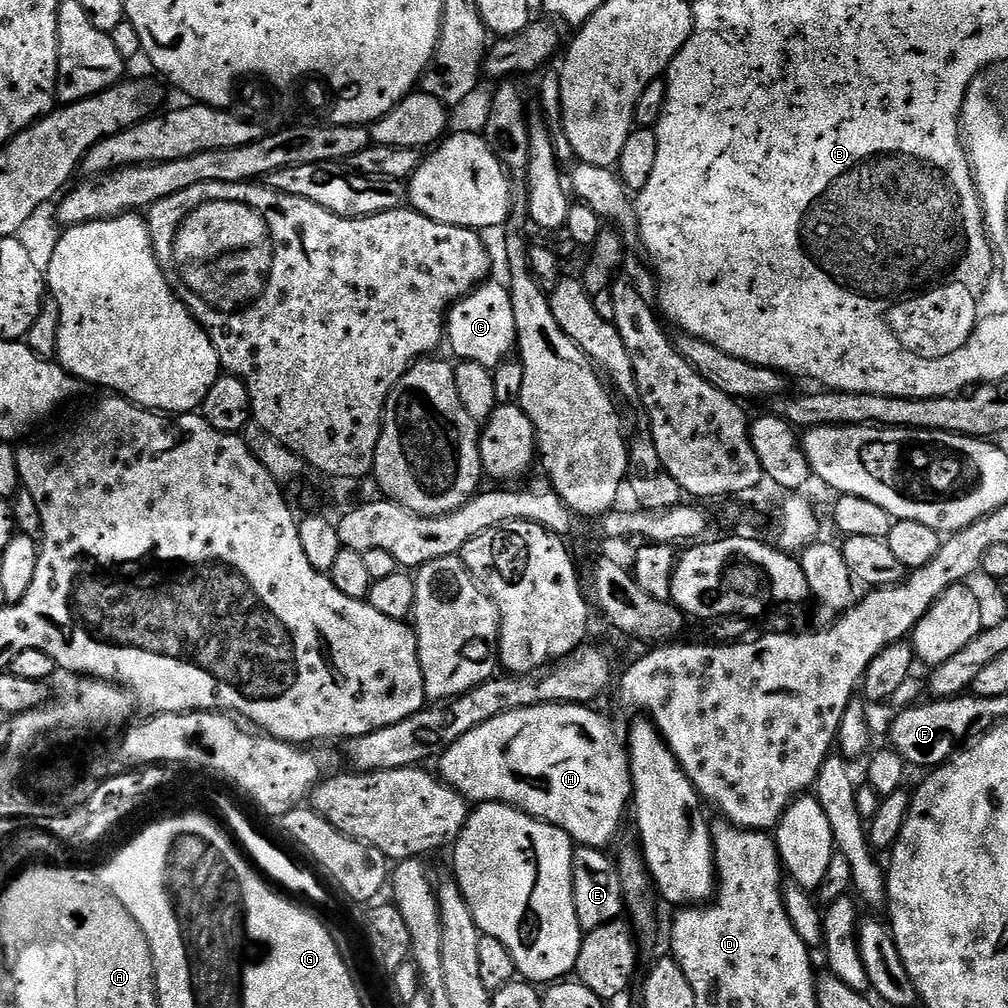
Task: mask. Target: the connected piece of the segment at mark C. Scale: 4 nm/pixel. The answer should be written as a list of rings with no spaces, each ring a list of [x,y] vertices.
[[[485,282],[479,288],[472,289],[468,295],[461,296],[446,313],[446,344],[452,347],[453,354],[457,356],[455,359],[460,362],[469,360],[489,370],[499,368],[518,348],[512,293],[505,285],[503,288],[500,284],[492,283]]]

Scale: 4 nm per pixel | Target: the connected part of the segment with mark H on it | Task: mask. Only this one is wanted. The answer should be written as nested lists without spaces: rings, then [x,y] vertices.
[[[535,704],[490,718],[440,753],[438,775],[469,802],[508,804],[535,820],[558,826],[577,845],[607,849],[624,811],[633,803],[632,775],[625,745],[616,741],[611,726],[594,709],[583,704]]]

